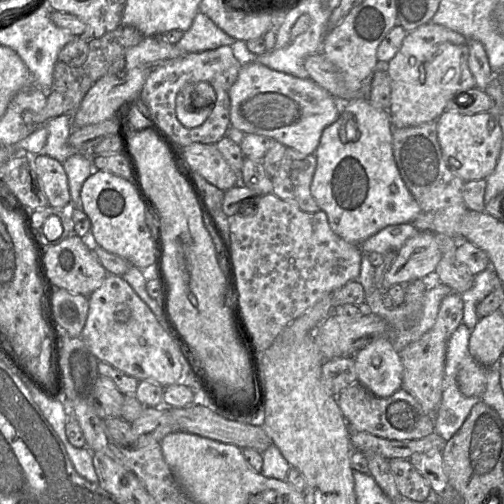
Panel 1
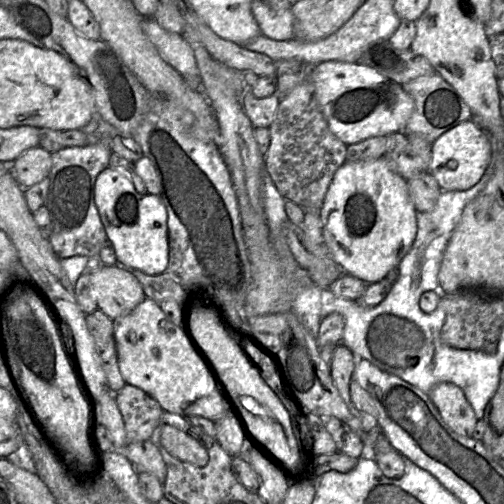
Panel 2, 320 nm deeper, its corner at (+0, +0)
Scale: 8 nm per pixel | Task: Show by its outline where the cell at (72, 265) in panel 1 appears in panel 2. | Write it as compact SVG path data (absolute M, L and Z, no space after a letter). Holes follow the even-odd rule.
M101 265L88 274L98 309L112 320L129 313L146 298L139 281L128 270Z

